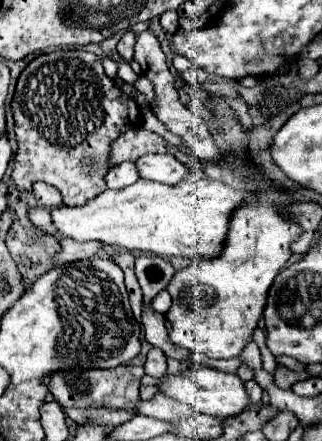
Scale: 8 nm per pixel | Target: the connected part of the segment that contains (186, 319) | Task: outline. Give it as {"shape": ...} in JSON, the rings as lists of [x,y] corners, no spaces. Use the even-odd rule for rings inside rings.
{"shape":[[[282,190],[260,192],[258,202],[242,204],[242,208],[238,208],[238,212],[232,216],[230,232],[228,232],[224,250],[218,258],[212,258],[204,264],[200,260],[174,274],[174,278],[166,286],[166,290],[172,296],[172,306],[166,312],[166,318],[172,324],[168,332],[170,342],[194,354],[206,354],[210,358],[220,360],[220,358],[238,356],[244,350],[244,346],[252,340],[252,332],[258,326],[258,320],[266,308],[266,296],[272,286],[272,280],[292,256],[290,244],[302,234],[298,224],[288,222],[286,218],[278,214],[280,204],[288,204],[288,192],[282,192]]]}

